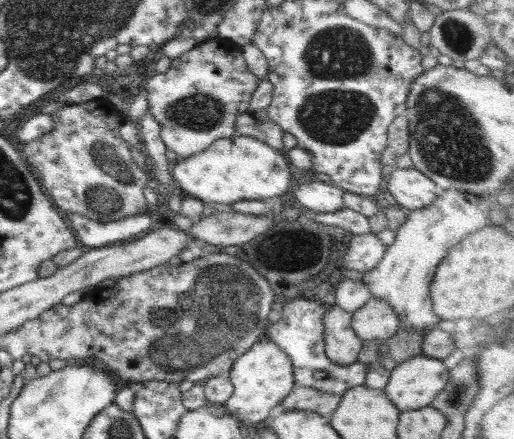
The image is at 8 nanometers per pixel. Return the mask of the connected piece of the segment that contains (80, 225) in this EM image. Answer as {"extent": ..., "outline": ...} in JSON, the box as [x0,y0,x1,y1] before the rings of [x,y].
{"extent":[66,212,152,248],"outline":[[[66,212],[66,215],[70,219],[71,229],[80,245],[92,248],[101,248],[132,240],[136,235],[150,229],[150,225],[152,225],[152,219],[145,213],[108,223],[97,222],[79,213]]]}

